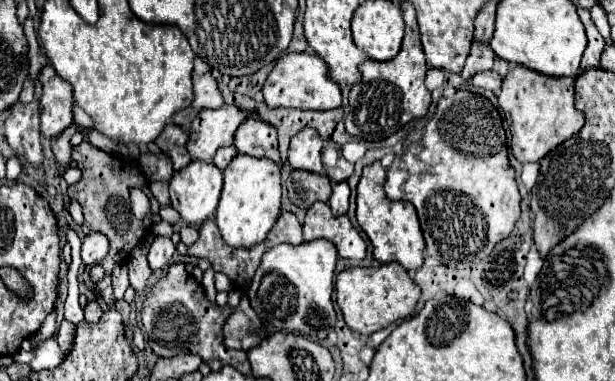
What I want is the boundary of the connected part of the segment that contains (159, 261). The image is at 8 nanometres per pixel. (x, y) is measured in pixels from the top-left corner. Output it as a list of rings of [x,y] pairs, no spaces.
[[[156,236],[154,242],[148,248],[148,262],[152,270],[164,270],[170,266],[172,256],[176,252],[176,246],[172,244],[170,238],[164,236]]]

